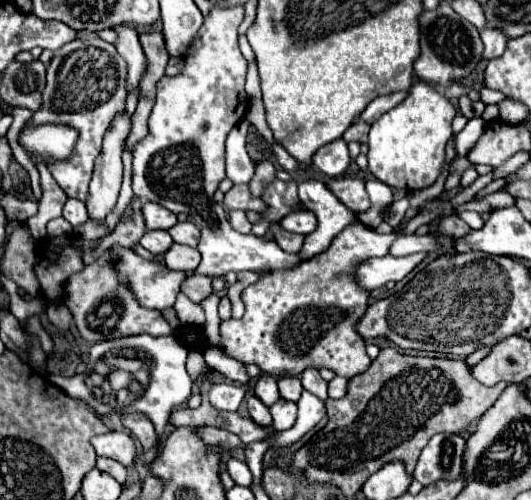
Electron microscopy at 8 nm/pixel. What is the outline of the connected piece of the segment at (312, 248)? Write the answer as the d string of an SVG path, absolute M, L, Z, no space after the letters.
M303 178L297 186L297 192L299 192L299 200L319 220L317 230L305 236L303 248L299 250L299 256L303 260L307 260L307 258L315 258L317 254L325 252L325 248L329 248L333 236L337 236L337 232L341 232L341 228L347 228L349 222L357 220L357 216L355 216L355 212L345 208L337 200L337 196L331 190L327 190L327 186L319 180Z

